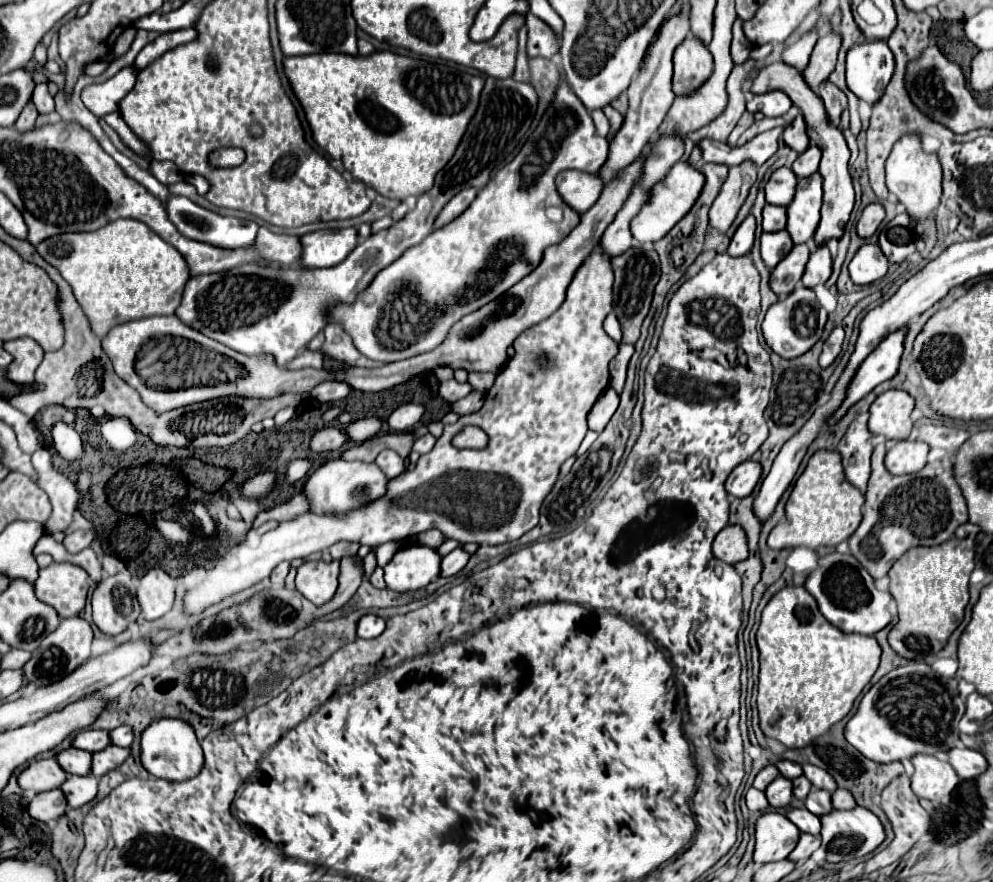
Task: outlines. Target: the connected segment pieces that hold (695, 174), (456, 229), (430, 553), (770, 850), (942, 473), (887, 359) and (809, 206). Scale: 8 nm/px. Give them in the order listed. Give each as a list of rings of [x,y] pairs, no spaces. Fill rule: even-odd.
[[[687,161],[675,163],[671,167],[671,171],[665,175],[665,179],[651,187],[647,203],[631,219],[631,235],[641,243],[647,243],[647,241],[655,243],[661,237],[665,237],[671,231],[671,227],[675,227],[675,223],[681,221],[689,213],[689,209],[693,207],[693,203],[697,201],[697,197],[701,193],[703,183],[705,183],[705,177],[697,169],[693,169]]]
[[[561,77],[553,101],[543,113],[533,135],[523,143],[517,157],[499,169],[495,177],[477,193],[477,199],[469,205],[469,209],[449,225],[435,229],[429,237],[425,237],[425,241],[421,241],[421,245],[407,249],[397,261],[393,261],[393,265],[381,269],[381,273],[377,273],[377,277],[351,305],[335,305],[329,311],[327,323],[341,325],[353,339],[355,349],[373,361],[393,363],[431,351],[443,341],[453,323],[489,301],[495,301],[501,293],[507,293],[507,289],[541,263],[543,251],[549,245],[561,243],[577,227],[581,215],[563,203],[555,189],[555,177],[565,169],[598,173],[607,159],[608,150],[609,142],[597,135],[589,109]]]
[[[427,545],[401,547],[385,565],[385,583],[391,591],[405,593],[427,587],[441,573],[441,555]]]
[[[763,813],[755,823],[755,849],[753,849],[753,863],[765,865],[771,861],[787,859],[797,843],[799,831],[785,821],[781,813]]]
[[[879,443],[871,457],[871,479],[865,493],[863,521],[849,539],[851,555],[873,579],[887,575],[891,565],[911,547],[933,547],[949,541],[955,529],[967,521],[967,505],[953,475],[953,461],[927,463],[913,475],[891,475],[883,465],[885,445]]]
[[[907,325],[889,333],[877,345],[877,349],[861,363],[861,369],[857,371],[857,377],[853,377],[853,381],[849,385],[849,393],[847,393],[841,409],[837,409],[837,413],[833,415],[833,421],[841,419],[851,405],[855,405],[869,391],[873,391],[879,383],[891,379],[897,373],[899,361],[903,355],[905,335],[907,335]]]
[[[815,173],[807,179],[799,179],[797,193],[787,207],[787,231],[793,243],[807,243],[819,223],[821,211],[821,175]]]

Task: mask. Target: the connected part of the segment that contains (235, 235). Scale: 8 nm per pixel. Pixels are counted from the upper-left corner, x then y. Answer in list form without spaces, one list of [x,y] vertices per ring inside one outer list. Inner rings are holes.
[[[169,195],[169,199],[163,203],[163,207],[167,209],[169,221],[187,239],[207,243],[207,245],[213,245],[219,249],[247,249],[255,243],[257,229],[259,229],[259,225],[255,221],[237,219],[237,217],[221,217],[213,211],[207,211],[207,209],[195,205],[193,201],[189,201],[187,197],[181,197],[181,195]]]

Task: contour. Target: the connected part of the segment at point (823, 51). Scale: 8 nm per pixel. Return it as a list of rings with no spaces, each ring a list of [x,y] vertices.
[[[827,31],[825,35],[819,37],[811,61],[809,65],[803,69],[803,77],[805,83],[815,91],[823,81],[827,81],[827,77],[831,75],[831,71],[835,69],[835,61],[837,61],[837,53],[841,47],[841,37],[837,31]]]

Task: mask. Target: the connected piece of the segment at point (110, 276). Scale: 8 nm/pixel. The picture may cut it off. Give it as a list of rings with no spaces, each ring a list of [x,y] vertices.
[[[117,219],[97,231],[53,235],[35,245],[35,249],[71,285],[97,337],[103,337],[121,321],[173,315],[177,301],[181,301],[181,289],[189,279],[181,253],[135,219]]]

